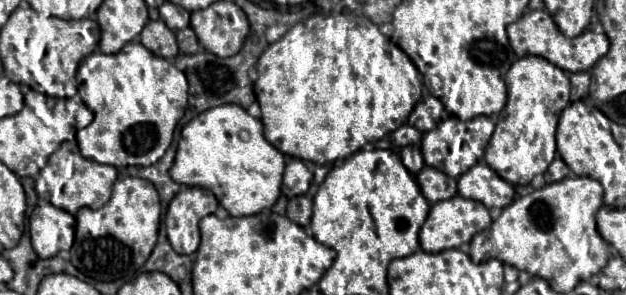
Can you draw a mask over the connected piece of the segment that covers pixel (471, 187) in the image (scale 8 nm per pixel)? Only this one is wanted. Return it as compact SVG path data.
M483 160L459 176L459 194L477 200L487 208L505 208L513 202L513 184L501 180Z

